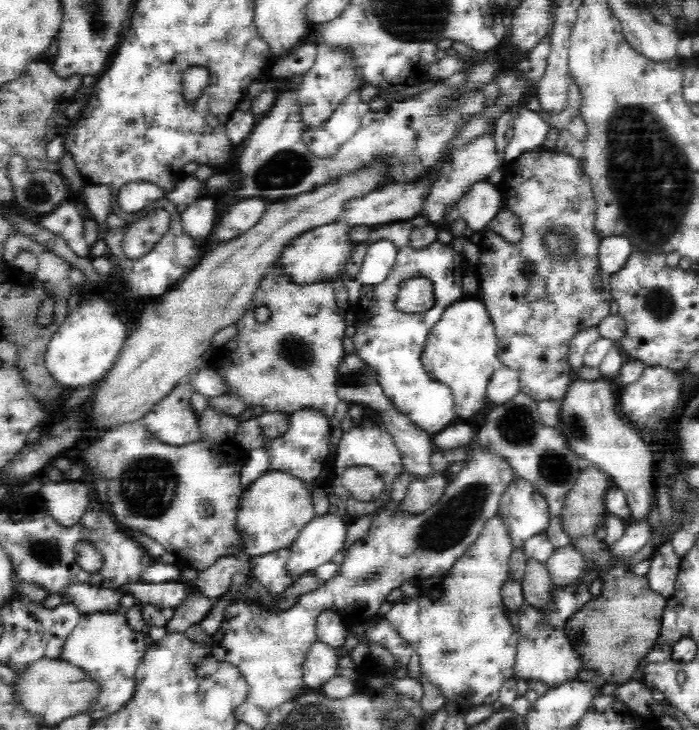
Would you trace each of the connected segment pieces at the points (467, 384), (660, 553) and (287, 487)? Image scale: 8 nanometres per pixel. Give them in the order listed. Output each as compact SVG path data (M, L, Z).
M466 297L448 306L441 320L432 327L421 358L428 374L452 390L458 419L466 420L484 406L492 373L502 366L495 326L486 306L477 297Z
M665 540L656 547L650 557L650 563L651 567L647 572L649 587L669 599L674 594L675 580L681 563L674 554L671 540Z
M266 471L261 474L248 488L244 489L236 508L236 529L241 536L241 551L248 556L264 556L281 548L289 548L296 540L303 527L316 516L313 511L312 488L304 487L302 481L282 471Z

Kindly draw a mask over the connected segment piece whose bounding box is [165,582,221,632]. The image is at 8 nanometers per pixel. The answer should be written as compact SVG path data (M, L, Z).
M192 582L186 584L187 592L184 600L178 604L175 617L165 624L167 632L185 632L192 624L202 622L212 607L221 599L204 596Z

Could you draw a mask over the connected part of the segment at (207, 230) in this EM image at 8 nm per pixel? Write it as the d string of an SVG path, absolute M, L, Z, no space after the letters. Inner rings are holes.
M202 195L182 210L181 223L192 239L204 245L212 232L214 216L216 216L216 198Z

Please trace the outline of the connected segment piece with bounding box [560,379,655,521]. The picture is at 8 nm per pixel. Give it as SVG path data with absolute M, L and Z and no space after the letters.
M604 379L572 382L561 400L561 421L560 431L572 452L609 474L613 485L627 494L633 521L646 519L655 496L654 454L643 432L620 414L617 396L612 393L609 382Z

